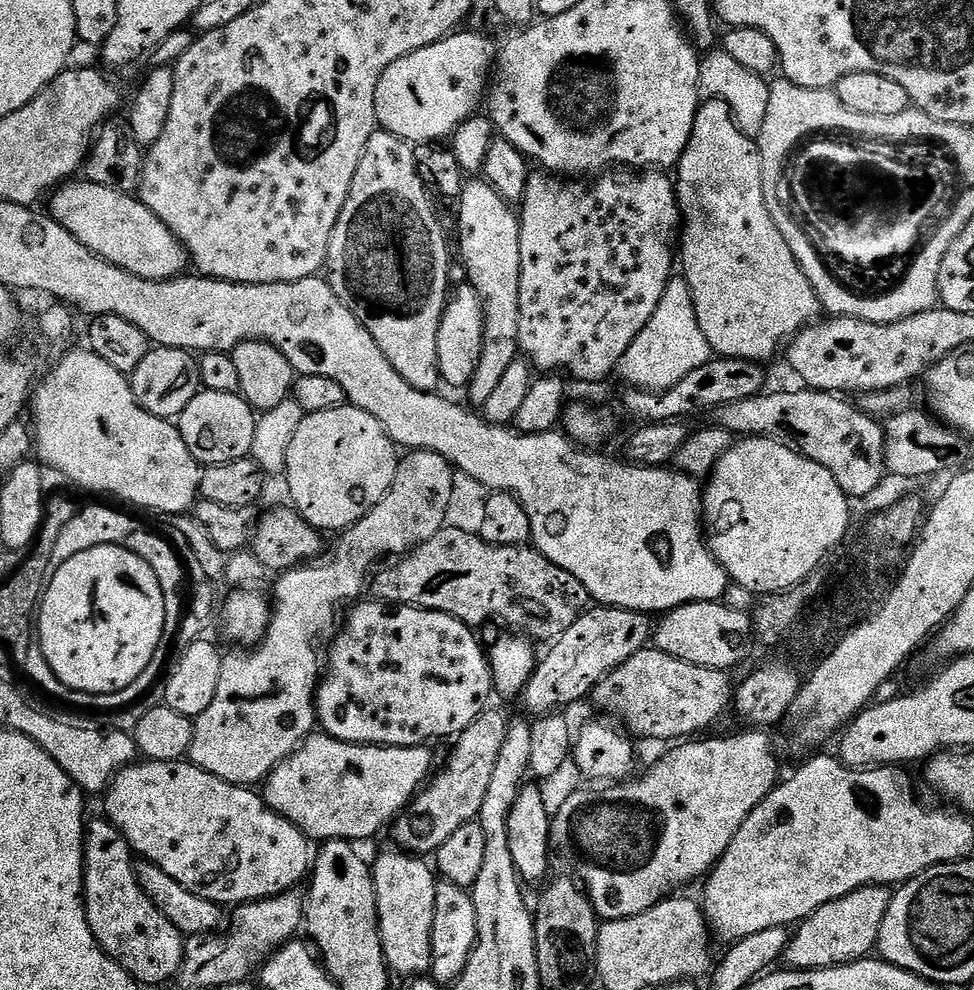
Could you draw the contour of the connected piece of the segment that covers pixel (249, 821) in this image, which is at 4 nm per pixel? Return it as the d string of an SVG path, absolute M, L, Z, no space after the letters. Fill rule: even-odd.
M141 759L137 763L129 764L128 767L124 768L112 779L112 783L106 789L104 798L103 815L121 832L125 842L132 848L133 853L137 857L143 858L147 863L156 864L162 870L166 870L166 874L170 874L170 878L174 878L174 882L186 886L186 890L198 894L198 898L203 900L209 900L221 906L249 904L252 900L265 900L283 892L291 892L297 886L300 886L296 884L302 883L303 880L305 883L306 877L309 875L310 852L308 856L308 847L310 847L310 841L299 828L295 828L290 821L282 818L274 809L268 807L259 791L243 784L226 782L222 778L202 770L197 764L191 763L187 759L171 760L170 762Z

